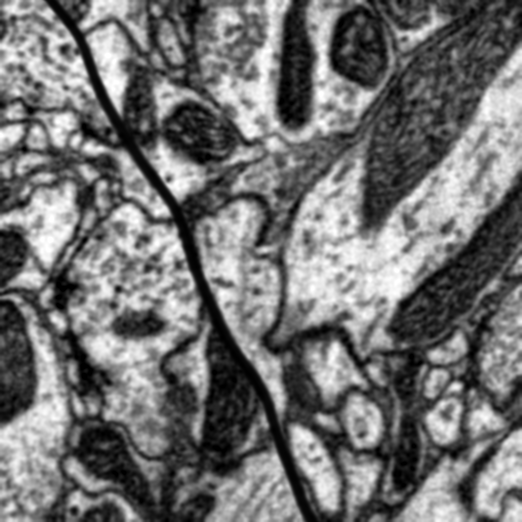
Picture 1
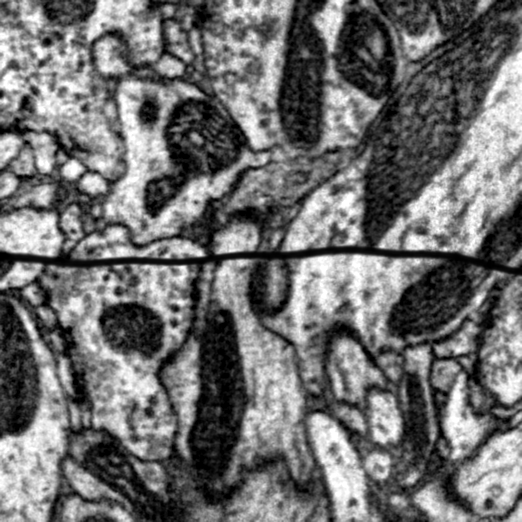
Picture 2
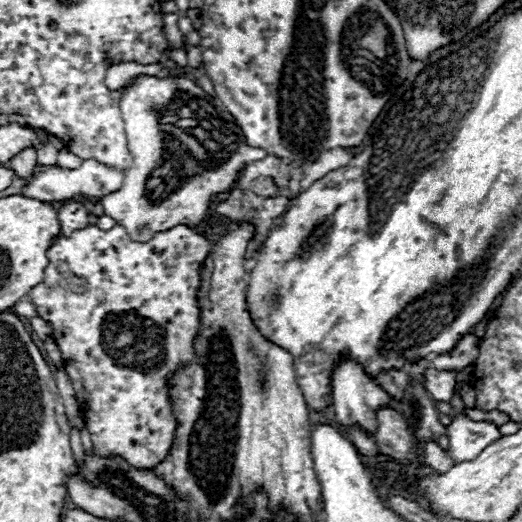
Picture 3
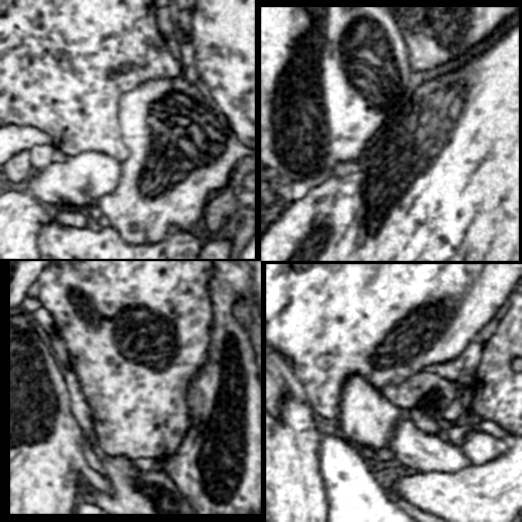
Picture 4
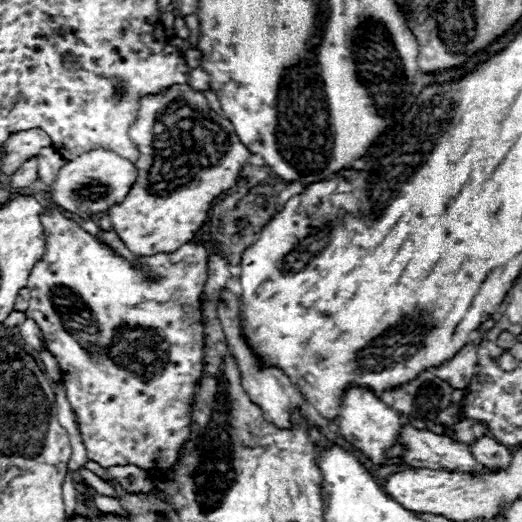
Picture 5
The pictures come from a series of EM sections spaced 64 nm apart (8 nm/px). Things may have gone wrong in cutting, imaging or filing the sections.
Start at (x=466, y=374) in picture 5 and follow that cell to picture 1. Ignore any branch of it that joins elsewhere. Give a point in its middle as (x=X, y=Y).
(x=457, y=346)

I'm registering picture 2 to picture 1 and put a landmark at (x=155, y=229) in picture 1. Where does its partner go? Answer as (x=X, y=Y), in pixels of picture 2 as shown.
(x=141, y=246)

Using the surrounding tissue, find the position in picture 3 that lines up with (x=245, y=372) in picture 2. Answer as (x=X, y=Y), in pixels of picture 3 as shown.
(x=245, y=378)

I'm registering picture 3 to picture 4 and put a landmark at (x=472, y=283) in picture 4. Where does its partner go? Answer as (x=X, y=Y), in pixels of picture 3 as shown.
(x=468, y=280)

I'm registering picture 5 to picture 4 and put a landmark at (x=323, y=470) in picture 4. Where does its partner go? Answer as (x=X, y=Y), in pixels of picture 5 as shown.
(x=319, y=467)

